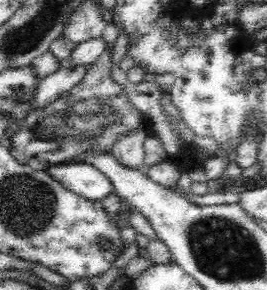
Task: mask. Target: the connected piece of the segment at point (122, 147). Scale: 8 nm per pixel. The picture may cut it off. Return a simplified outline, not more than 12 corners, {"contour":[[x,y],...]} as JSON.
{"contour":[[150,128],[134,132],[114,140],[110,150],[120,164],[140,168],[142,144]]}

